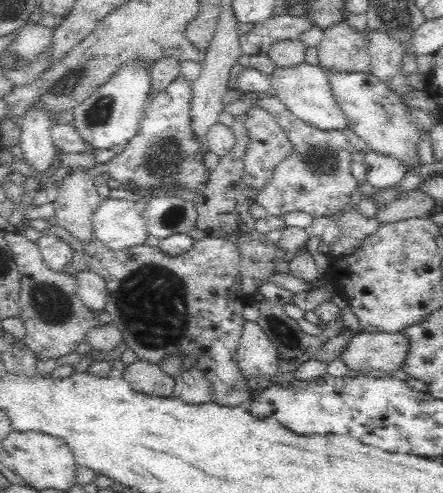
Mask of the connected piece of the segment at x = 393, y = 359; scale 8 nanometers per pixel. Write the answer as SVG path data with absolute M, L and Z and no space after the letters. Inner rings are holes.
M354 332L339 358L350 370L398 370L408 352L404 333Z

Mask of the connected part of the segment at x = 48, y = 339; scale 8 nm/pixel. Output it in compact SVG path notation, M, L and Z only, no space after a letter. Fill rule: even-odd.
M2 231L4 241L8 243L8 247L15 257L16 264L21 272L21 295L19 300L18 316L25 324L25 344L37 360L53 358L58 360L61 356L74 353L78 349L80 343L86 342L85 336L92 327L99 324L98 318L94 311L88 308L84 301L78 296L77 281L75 275L64 272L56 272L47 267L44 262L42 253L36 242L26 239L24 233L11 231Z

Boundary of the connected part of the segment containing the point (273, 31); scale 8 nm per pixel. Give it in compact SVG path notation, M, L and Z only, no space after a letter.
M276 12L250 32L240 35L239 46L242 55L267 55L276 42L298 39L310 28L313 28L313 25L309 18Z

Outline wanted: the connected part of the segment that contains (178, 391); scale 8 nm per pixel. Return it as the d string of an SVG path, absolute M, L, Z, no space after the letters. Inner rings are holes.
M195 365L174 376L172 396L188 404L206 404L213 400L214 389L210 379Z

